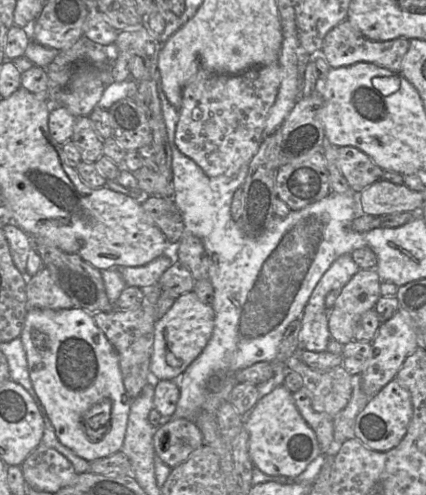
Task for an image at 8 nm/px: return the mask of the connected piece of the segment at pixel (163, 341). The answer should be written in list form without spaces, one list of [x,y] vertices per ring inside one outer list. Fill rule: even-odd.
[[[193,291],[179,295],[169,310],[154,324],[154,343],[150,372],[159,380],[180,376],[199,356],[208,343],[214,328],[214,310],[203,303]]]

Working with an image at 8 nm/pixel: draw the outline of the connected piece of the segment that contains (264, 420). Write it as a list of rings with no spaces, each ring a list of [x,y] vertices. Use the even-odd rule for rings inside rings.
[[[282,384],[261,396],[245,419],[248,453],[254,467],[269,476],[297,478],[321,454],[313,429],[296,408],[292,393]]]

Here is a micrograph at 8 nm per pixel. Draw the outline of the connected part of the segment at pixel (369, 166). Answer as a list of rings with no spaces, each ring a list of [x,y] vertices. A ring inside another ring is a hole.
[[[353,146],[336,149],[337,166],[355,193],[382,179],[383,170],[364,152]]]

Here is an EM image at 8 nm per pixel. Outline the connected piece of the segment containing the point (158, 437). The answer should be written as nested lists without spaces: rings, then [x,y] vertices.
[[[185,418],[160,425],[153,434],[155,455],[171,468],[185,461],[203,444],[203,437],[196,424]]]

